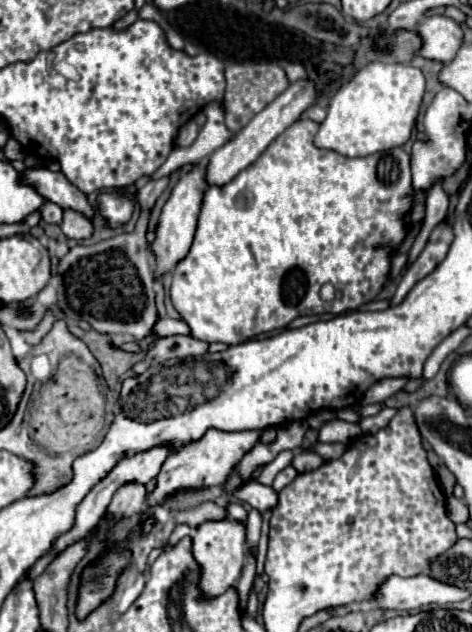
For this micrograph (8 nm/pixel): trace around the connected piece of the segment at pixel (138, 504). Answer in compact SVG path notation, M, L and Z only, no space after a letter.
M126 484L114 494L106 514L112 520L122 520L122 518L130 518L134 514L140 514L144 510L146 494L148 492L142 484Z

